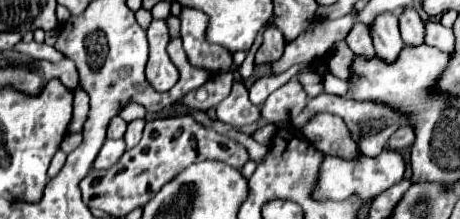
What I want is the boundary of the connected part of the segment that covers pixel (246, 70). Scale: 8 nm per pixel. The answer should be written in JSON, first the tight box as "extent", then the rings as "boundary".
{"extent":[238,25,268,81],"boundary":[[[264,25],[260,29],[255,39],[255,42],[253,43],[250,50],[247,52],[246,59],[244,60],[244,62],[241,64],[241,66],[238,69],[239,74],[240,74],[240,79],[243,81],[247,80],[253,73],[255,54],[257,50],[259,49],[260,45],[262,44],[263,33],[265,32],[267,28],[268,28],[268,25]]]}

